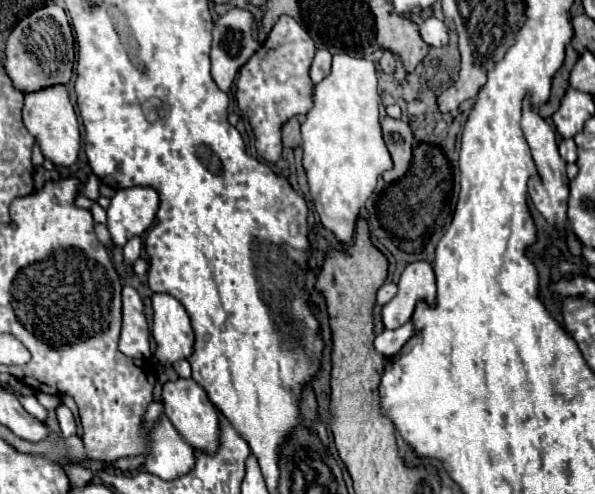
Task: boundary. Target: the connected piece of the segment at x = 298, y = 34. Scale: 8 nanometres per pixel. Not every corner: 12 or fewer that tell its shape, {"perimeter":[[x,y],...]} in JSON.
{"perimeter":[[280,16],[238,72],[236,102],[258,154],[276,162],[282,126],[312,108],[316,46]]}

